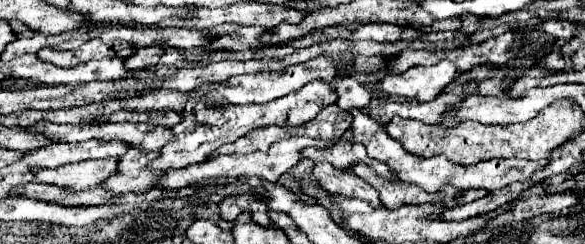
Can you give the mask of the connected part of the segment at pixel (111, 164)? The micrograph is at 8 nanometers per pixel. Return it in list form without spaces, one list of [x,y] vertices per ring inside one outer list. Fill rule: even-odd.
[[[119,157],[99,159],[99,161],[81,161],[57,169],[37,169],[35,177],[39,183],[53,183],[57,187],[85,191],[101,185],[107,177],[117,173]]]

